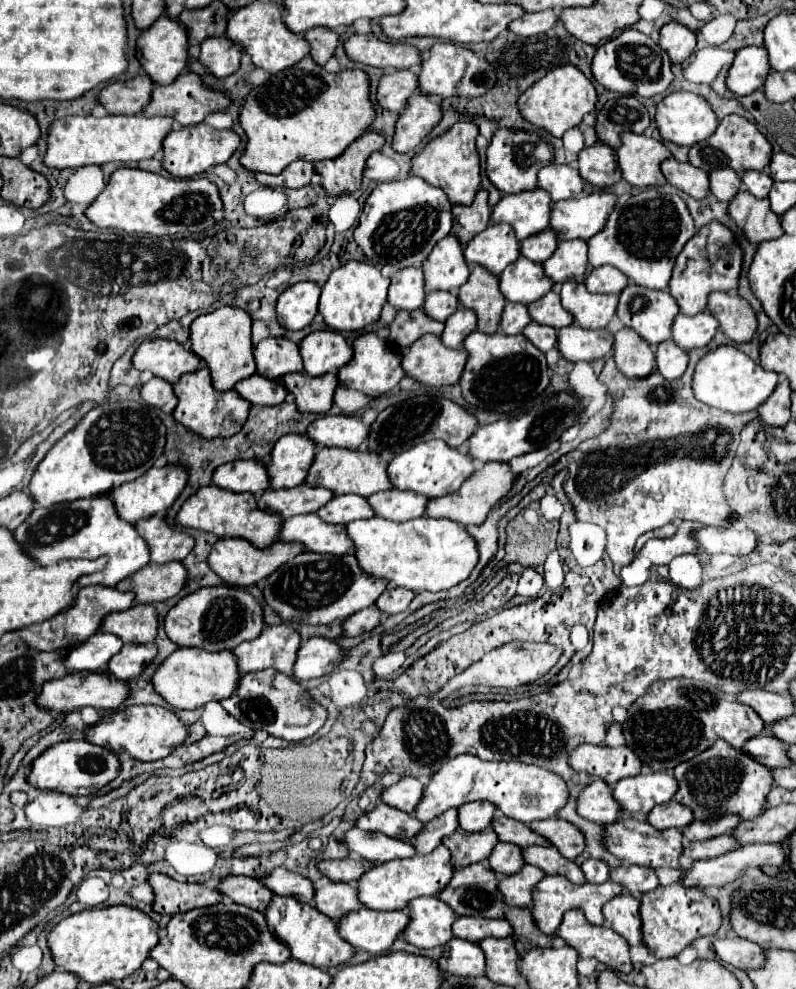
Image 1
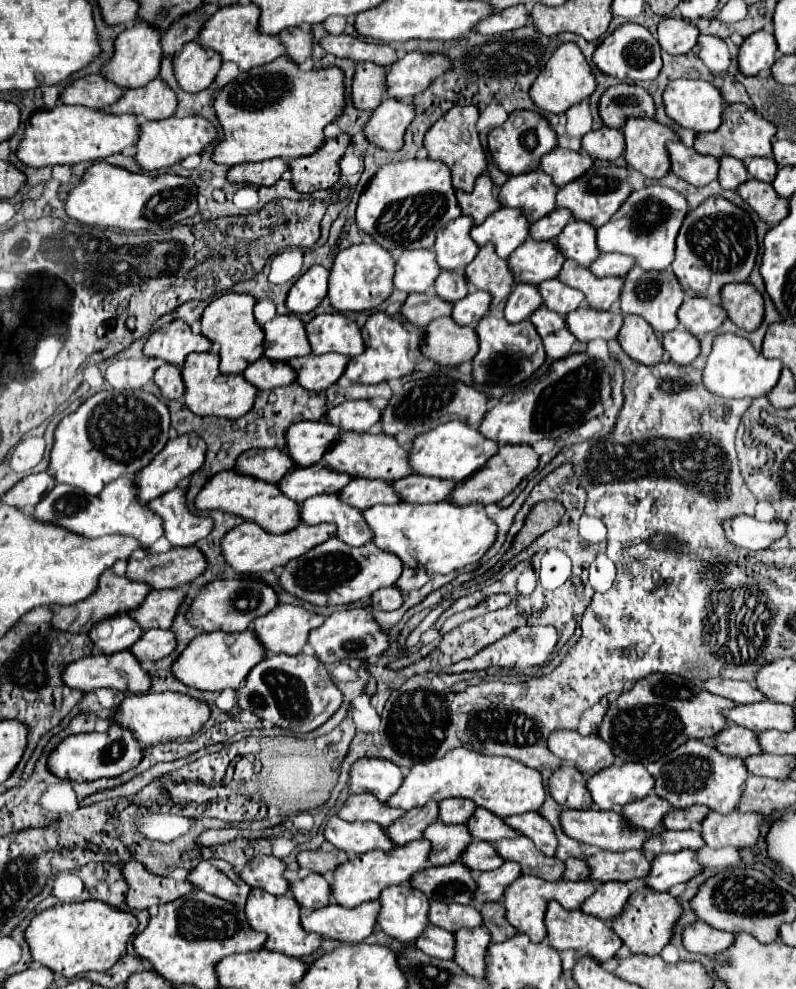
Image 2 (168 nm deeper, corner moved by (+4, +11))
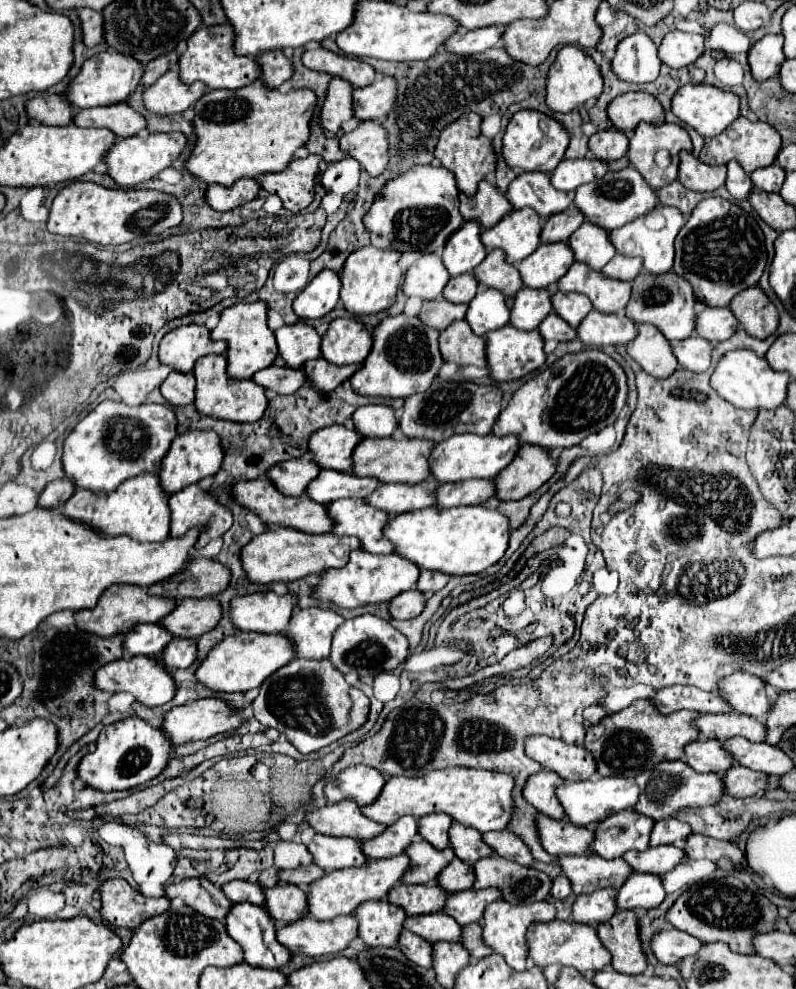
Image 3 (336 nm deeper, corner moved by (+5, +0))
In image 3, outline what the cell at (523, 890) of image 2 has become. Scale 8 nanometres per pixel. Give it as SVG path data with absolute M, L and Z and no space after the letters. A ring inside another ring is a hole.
M497 900L493 904L489 904L485 908L483 914L483 940L487 946L491 946L495 952L503 954L507 964L515 970L525 970L525 962L527 962L527 928L531 922L549 922L555 920L557 916L557 908L543 900L543 902L535 902L535 904L507 904L505 900Z

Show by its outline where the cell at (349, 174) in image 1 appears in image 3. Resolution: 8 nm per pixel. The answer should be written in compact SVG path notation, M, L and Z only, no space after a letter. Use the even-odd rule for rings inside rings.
M309 154L303 160L293 160L283 172L263 174L257 178L263 190L277 194L283 200L283 206L291 212L301 212L313 202L315 178L319 172L321 156Z

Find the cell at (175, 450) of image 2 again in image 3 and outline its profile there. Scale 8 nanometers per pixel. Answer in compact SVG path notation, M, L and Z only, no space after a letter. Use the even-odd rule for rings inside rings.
M211 430L185 432L173 440L169 452L165 454L161 462L161 470L159 470L159 484L165 494L175 494L189 484L195 484L207 476L213 476L219 470L221 460L223 460L223 450L219 444L219 436L215 432Z

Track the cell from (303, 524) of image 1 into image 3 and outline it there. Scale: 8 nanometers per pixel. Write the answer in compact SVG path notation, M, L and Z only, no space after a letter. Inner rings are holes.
M343 498L327 504L327 516L333 520L331 532L337 536L357 536L361 548L373 554L389 554L393 546L387 544L381 530L389 518L387 512L371 508L361 498Z

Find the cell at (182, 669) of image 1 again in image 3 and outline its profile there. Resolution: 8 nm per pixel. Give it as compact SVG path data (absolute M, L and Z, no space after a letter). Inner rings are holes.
M235 632L215 644L205 660L199 664L195 678L199 684L213 692L247 692L259 688L261 682L279 670L283 664L291 662L293 648L283 634L257 634L257 632Z

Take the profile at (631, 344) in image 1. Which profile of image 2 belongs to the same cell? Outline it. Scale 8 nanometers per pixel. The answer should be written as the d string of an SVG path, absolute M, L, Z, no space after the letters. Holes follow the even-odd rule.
M638 315L624 317L618 341L622 349L644 365L658 365L664 359L664 347L654 329Z

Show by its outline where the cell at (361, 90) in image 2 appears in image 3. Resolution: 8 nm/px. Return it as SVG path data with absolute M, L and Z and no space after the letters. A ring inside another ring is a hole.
M341 78L331 80L327 100L321 110L321 126L325 130L337 134L341 130L341 124L353 118L353 114L355 114L355 112L351 112L353 92L355 90L351 88L351 84L347 84L347 80L341 80Z

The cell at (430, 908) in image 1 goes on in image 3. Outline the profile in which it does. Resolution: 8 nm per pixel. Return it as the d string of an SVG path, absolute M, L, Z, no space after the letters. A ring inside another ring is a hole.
M387 900L363 902L355 916L359 920L359 938L363 938L367 946L385 948L397 946L403 932L403 920L407 918L403 908Z

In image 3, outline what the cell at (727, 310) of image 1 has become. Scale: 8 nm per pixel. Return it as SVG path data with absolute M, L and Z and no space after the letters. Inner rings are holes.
M759 286L739 292L739 296L731 300L731 312L739 320L739 326L753 338L767 338L779 326L777 308Z

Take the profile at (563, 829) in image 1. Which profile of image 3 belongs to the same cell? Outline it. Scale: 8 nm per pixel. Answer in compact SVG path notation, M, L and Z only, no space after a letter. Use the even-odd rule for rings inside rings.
M501 830L501 832L485 832L483 840L495 850L495 854L515 860L523 866L533 866L535 858L531 856L531 850L527 850L527 844L523 844L523 840L513 834L511 830Z

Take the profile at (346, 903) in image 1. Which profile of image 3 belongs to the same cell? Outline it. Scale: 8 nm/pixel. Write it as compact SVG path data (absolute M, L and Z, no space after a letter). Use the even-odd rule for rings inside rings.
M279 882L273 888L265 890L267 898L267 910L277 922L295 922L299 918L309 916L307 910L307 892L301 888L295 888L293 884Z

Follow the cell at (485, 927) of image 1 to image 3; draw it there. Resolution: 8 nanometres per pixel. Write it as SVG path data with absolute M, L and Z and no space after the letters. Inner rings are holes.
M445 912L437 914L419 914L419 916L409 916L405 920L405 930L419 934L421 938L429 942L459 942L459 932L463 930L451 916Z

